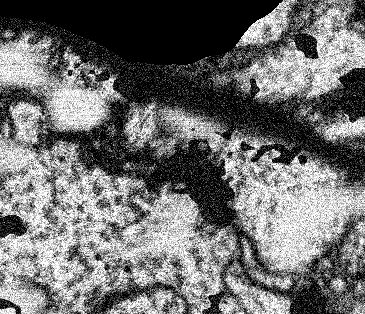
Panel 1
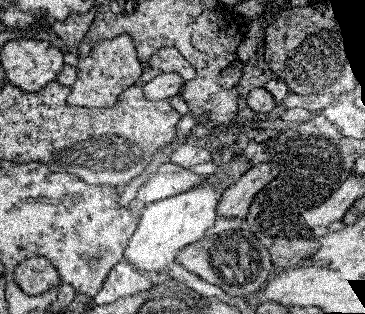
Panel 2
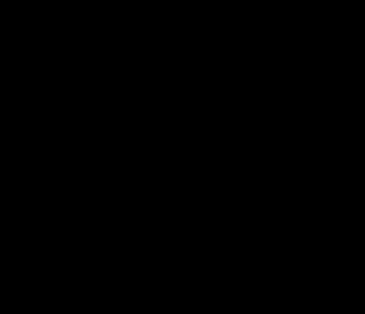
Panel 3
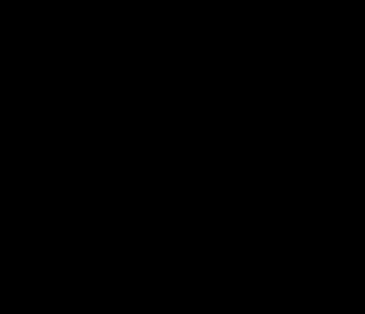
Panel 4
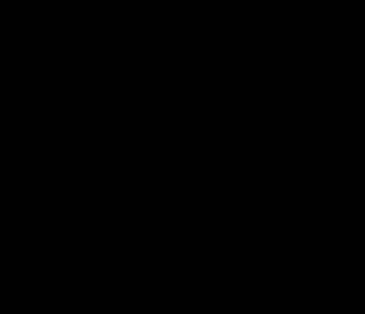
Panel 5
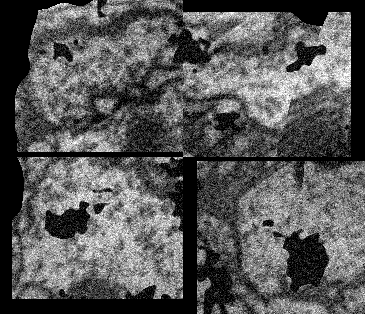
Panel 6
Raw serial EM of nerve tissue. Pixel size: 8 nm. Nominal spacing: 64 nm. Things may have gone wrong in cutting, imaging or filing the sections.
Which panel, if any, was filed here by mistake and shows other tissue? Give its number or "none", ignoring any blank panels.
2

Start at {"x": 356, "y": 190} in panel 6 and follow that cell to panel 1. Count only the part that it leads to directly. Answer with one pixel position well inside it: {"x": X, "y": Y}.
{"x": 286, "y": 173}

